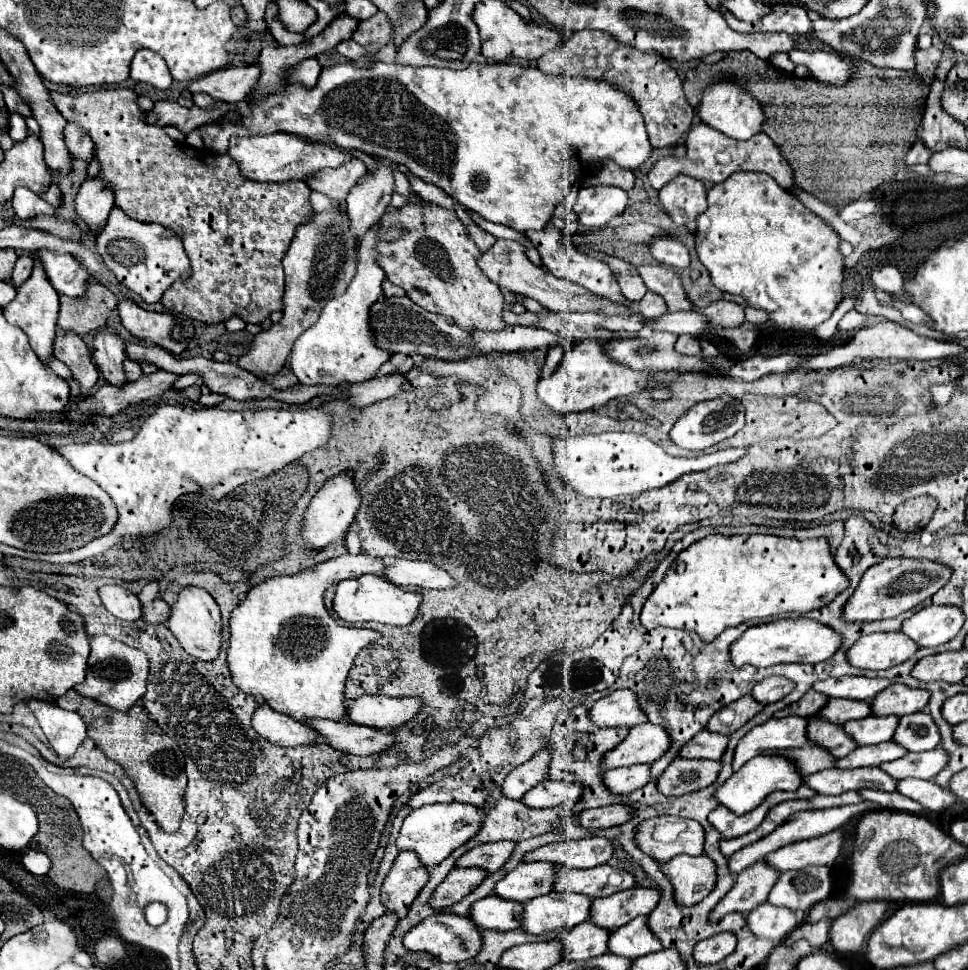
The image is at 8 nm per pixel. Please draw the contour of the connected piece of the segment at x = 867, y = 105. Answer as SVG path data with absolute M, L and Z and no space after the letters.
M736 51L714 65L698 63L688 69L684 93L696 105L704 85L714 77L720 73L736 75L762 103L766 113L764 131L780 147L784 159L790 161L796 185L842 209L876 191L904 167L904 157L918 139L924 103L928 99L928 83L918 73L880 69L870 63L860 65L848 85L824 87L810 77L798 79L796 75L786 75L750 51Z

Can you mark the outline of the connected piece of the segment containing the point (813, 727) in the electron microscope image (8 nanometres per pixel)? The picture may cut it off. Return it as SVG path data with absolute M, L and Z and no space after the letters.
M812 715L808 719L808 737L822 745L824 749L828 749L834 757L846 757L850 751L854 751L858 745L856 741L852 741L852 737L848 737L848 733L844 733L842 725L836 725L832 721L820 721L820 717Z

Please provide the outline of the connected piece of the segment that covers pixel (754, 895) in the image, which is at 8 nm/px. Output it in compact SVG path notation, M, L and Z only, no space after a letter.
M758 861L756 865L744 869L744 873L738 875L736 885L730 889L730 893L716 905L710 919L718 919L726 913L750 913L754 907L764 903L768 899L770 889L778 881L780 873L772 869L770 865L764 865L764 861Z

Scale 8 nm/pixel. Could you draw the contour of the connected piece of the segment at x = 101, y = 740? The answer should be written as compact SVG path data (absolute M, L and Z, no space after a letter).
M74 689L56 699L56 703L68 711L78 713L84 719L84 723L88 725L88 737L104 755L122 765L122 769L134 781L144 807L156 817L156 823L168 833L176 831L184 815L186 793L184 753L180 751L178 743L172 737L168 737L138 703L130 707L130 711L122 713L106 705L98 705L96 701L82 697Z

